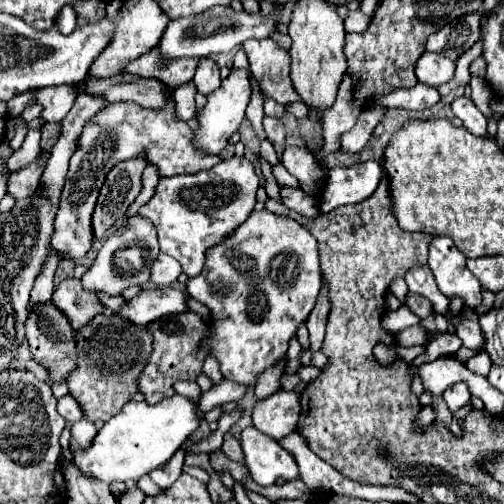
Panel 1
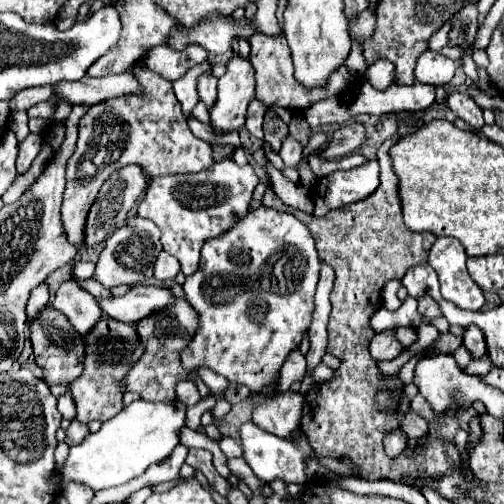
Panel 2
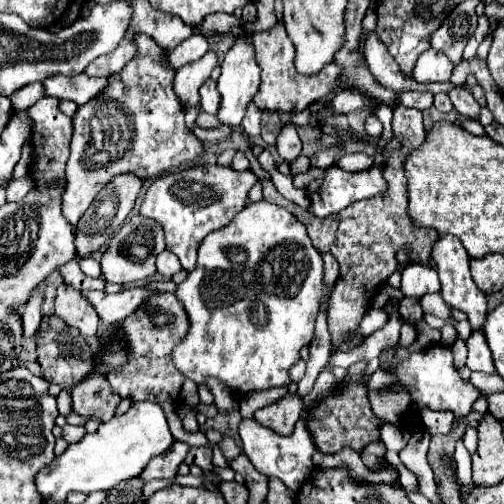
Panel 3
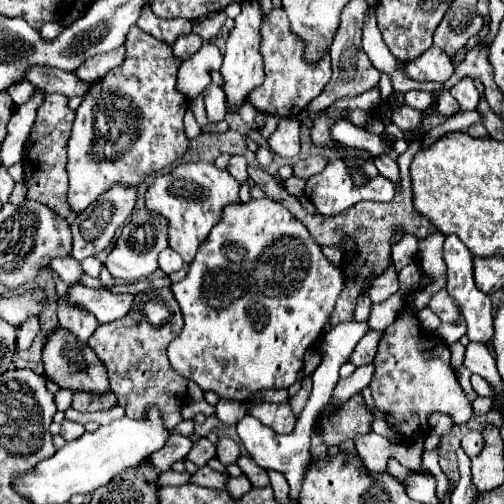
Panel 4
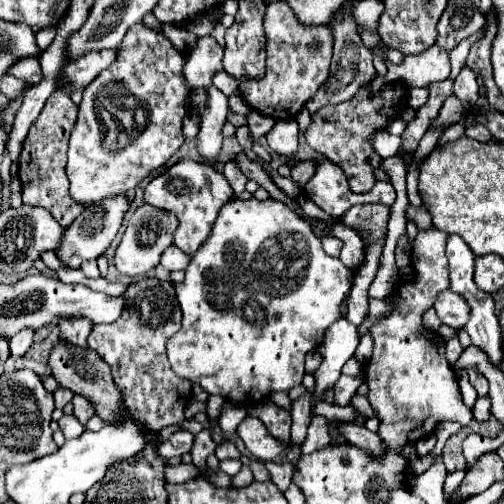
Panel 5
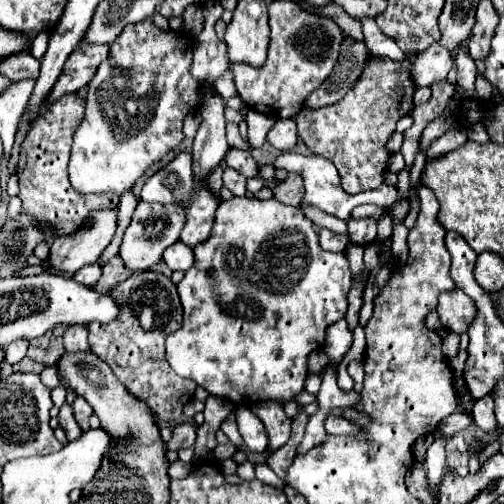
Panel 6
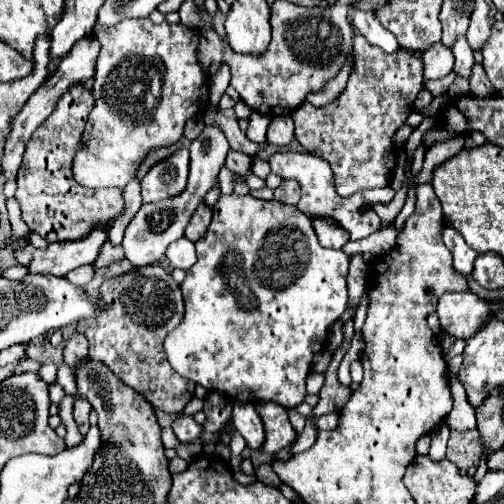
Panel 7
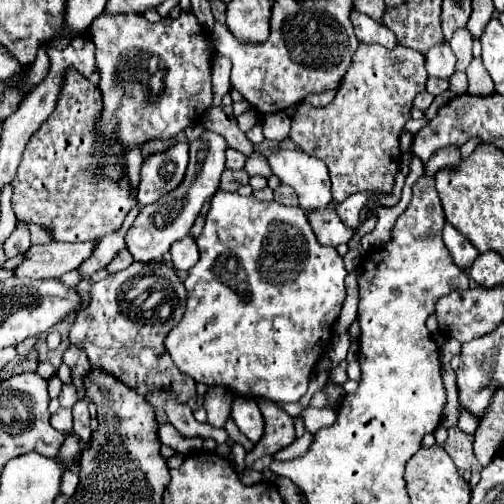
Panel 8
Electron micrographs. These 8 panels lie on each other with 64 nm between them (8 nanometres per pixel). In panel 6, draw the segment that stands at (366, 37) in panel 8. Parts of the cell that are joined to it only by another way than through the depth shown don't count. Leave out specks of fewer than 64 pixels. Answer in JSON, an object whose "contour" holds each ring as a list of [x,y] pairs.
{"contour":[[[360,18],[362,22],[362,30],[364,30],[364,44],[368,46],[370,54],[374,56],[386,56],[392,60],[404,60],[406,54],[398,48],[396,40],[390,40],[390,36],[386,36],[374,18]]]}

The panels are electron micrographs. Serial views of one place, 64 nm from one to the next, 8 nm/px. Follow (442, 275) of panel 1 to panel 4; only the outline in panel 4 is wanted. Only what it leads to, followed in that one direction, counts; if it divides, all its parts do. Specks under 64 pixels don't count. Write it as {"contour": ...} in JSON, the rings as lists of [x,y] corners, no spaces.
{"contour":[[[446,236],[446,242],[444,242],[444,262],[448,266],[448,284],[446,284],[446,290],[462,306],[462,314],[464,314],[466,324],[468,324],[468,338],[472,342],[482,342],[482,344],[490,346],[492,332],[494,332],[494,328],[492,328],[492,324],[494,324],[492,300],[488,298],[488,294],[484,294],[482,290],[476,288],[474,278],[472,278],[472,254],[460,242],[458,236]]]}

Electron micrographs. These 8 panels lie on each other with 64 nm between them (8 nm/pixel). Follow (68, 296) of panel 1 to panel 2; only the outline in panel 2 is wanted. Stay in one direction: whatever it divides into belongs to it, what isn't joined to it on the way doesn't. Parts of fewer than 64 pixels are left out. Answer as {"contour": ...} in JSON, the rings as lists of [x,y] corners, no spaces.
{"contour":[[[68,280],[64,282],[58,292],[56,292],[56,298],[54,298],[54,304],[52,304],[54,310],[62,312],[68,322],[82,334],[86,336],[96,324],[98,320],[102,318],[102,312],[100,312],[100,306],[96,304],[94,296],[88,294],[86,290],[82,290],[76,282]]]}

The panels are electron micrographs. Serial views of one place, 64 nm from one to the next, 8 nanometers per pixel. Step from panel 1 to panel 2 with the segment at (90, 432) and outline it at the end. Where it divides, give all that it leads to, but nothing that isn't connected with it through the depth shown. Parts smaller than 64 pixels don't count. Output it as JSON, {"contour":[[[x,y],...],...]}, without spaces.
{"contour":[[[72,420],[68,430],[66,430],[66,442],[68,442],[68,446],[80,444],[86,438],[86,434],[88,434],[88,426],[78,422],[78,420]]]}

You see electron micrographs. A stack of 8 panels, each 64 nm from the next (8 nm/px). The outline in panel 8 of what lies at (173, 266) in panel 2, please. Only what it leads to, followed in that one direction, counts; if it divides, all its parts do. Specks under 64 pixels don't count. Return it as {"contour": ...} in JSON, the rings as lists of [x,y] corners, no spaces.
{"contour":[[[184,236],[182,240],[176,240],[170,248],[172,266],[176,270],[190,270],[198,262],[198,246],[192,236]]]}

